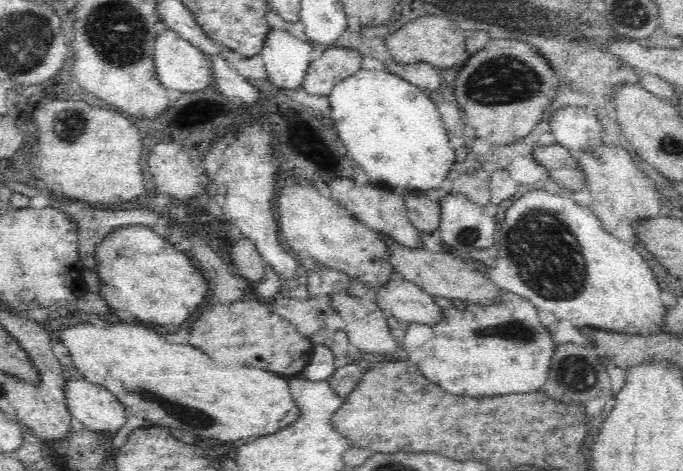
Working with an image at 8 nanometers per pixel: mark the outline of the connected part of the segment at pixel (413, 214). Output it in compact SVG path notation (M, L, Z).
M410 190L403 198L410 222L422 233L436 234L440 226L440 205L432 202L424 191Z

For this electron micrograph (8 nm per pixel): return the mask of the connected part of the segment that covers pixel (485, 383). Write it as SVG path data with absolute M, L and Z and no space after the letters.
M506 290L494 300L464 301L450 309L441 308L439 318L432 324L414 323L404 325L405 335L400 342L402 355L415 362L423 375L439 384L448 392L466 396L498 396L534 392L548 380L551 360L558 343L544 328L538 317L538 310L527 298Z

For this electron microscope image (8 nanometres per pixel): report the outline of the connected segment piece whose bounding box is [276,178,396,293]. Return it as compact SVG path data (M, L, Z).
M290 178L286 180L286 186L280 190L280 196L278 196L276 216L280 216L277 218L277 223L280 224L280 232L290 248L296 252L306 251L312 259L326 268L342 272L352 281L356 280L370 285L371 293L376 292L379 287L386 285L388 280L396 277L386 254L386 246L383 246L382 239L379 238L380 233L360 222L335 199L320 195L314 184L310 184L308 180L300 179L300 182L290 180Z

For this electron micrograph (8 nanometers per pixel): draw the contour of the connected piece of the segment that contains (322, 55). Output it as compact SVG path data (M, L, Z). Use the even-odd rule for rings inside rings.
M334 47L317 51L307 65L299 88L308 94L329 96L338 81L362 68L361 58L360 51L353 48Z

